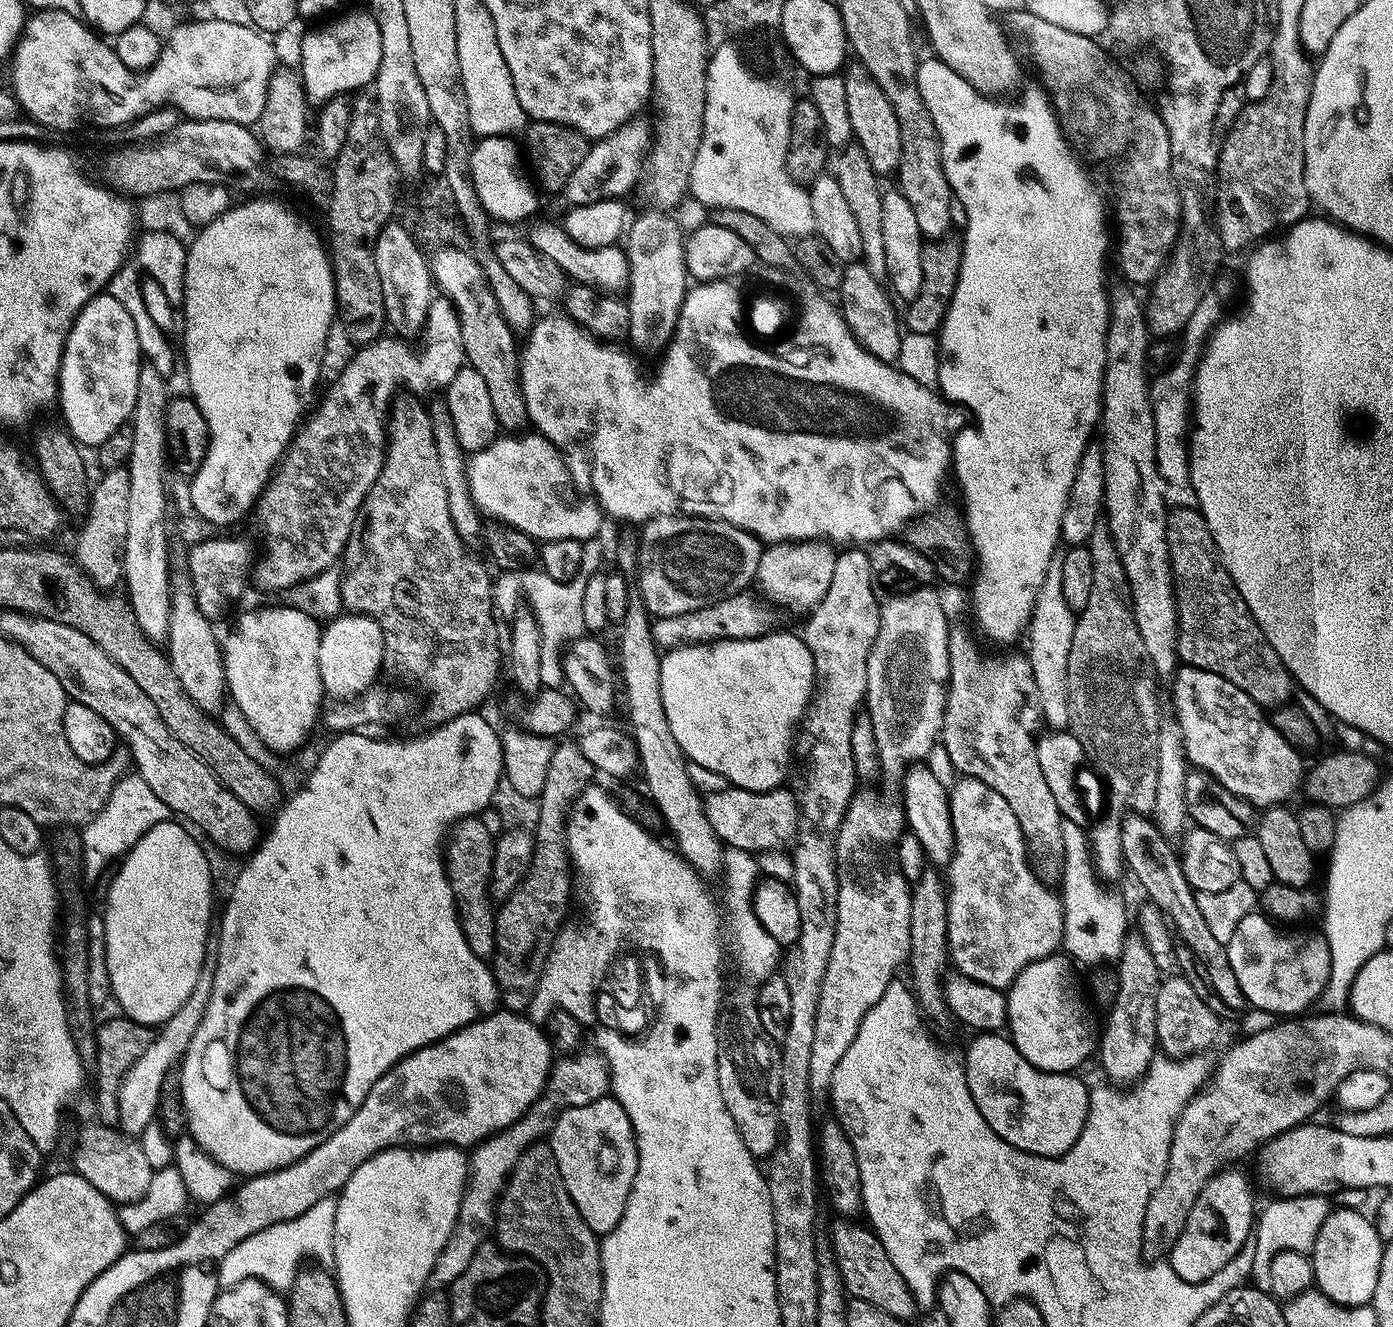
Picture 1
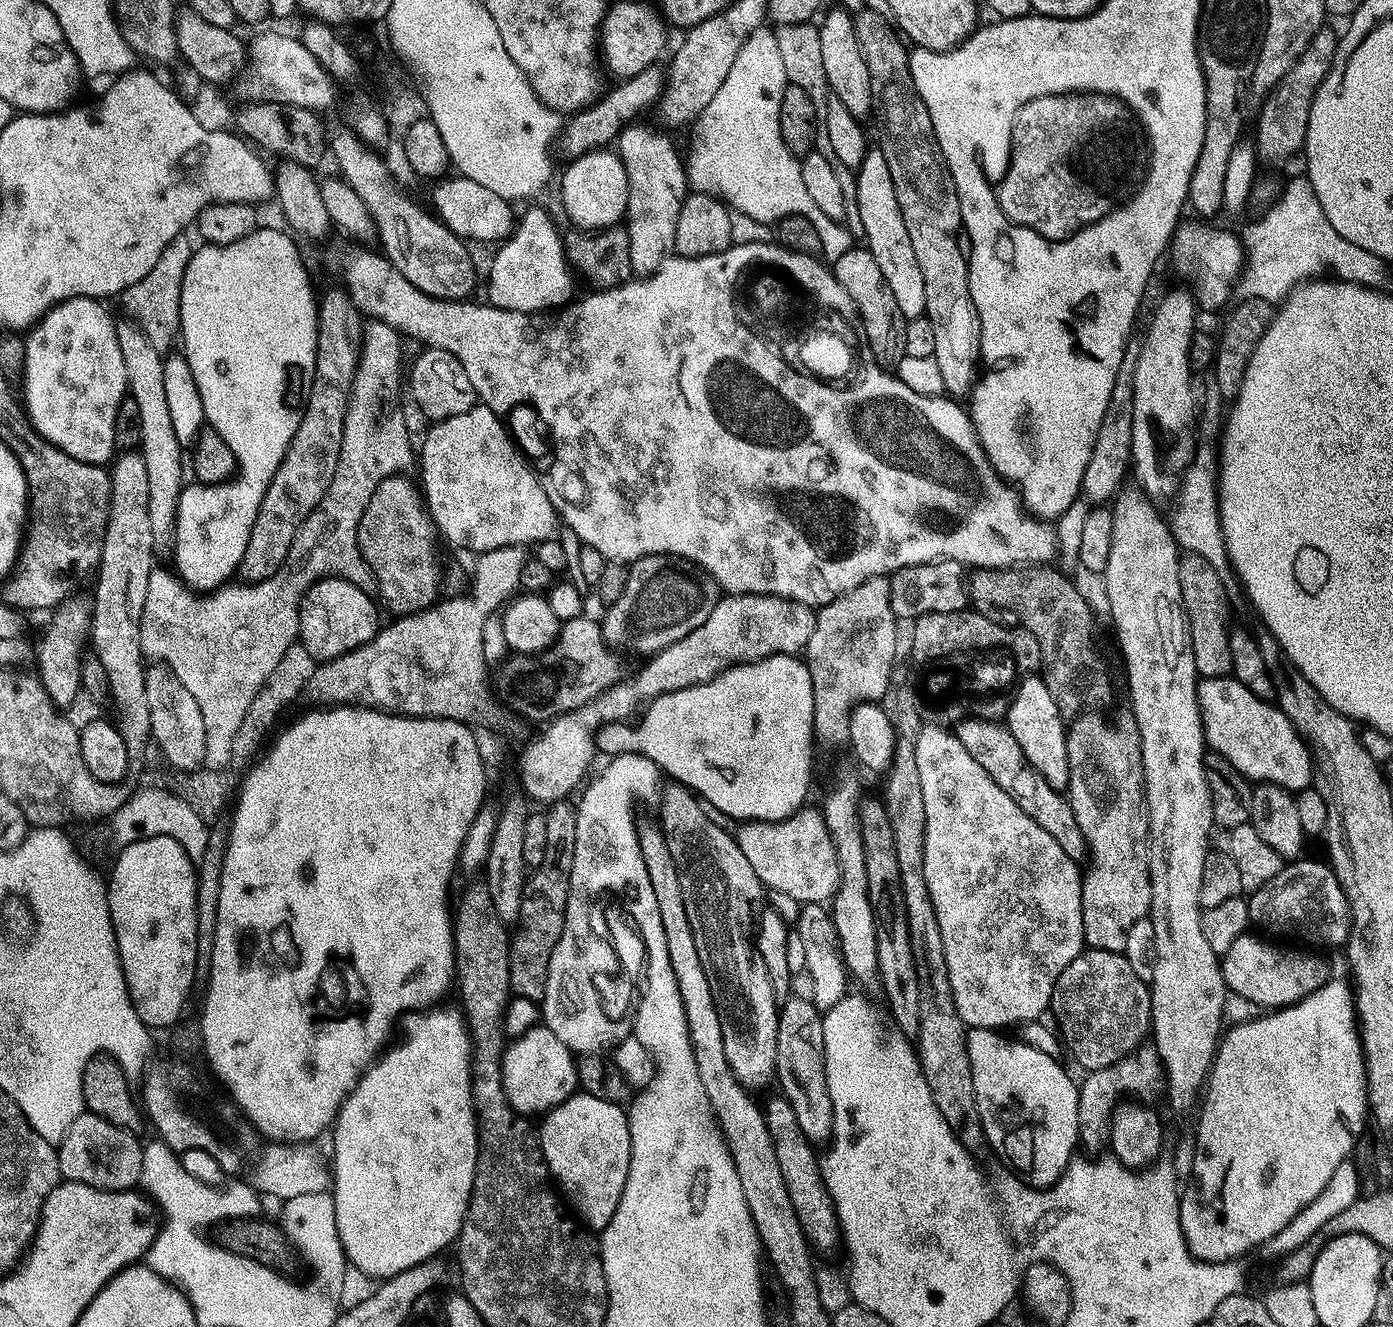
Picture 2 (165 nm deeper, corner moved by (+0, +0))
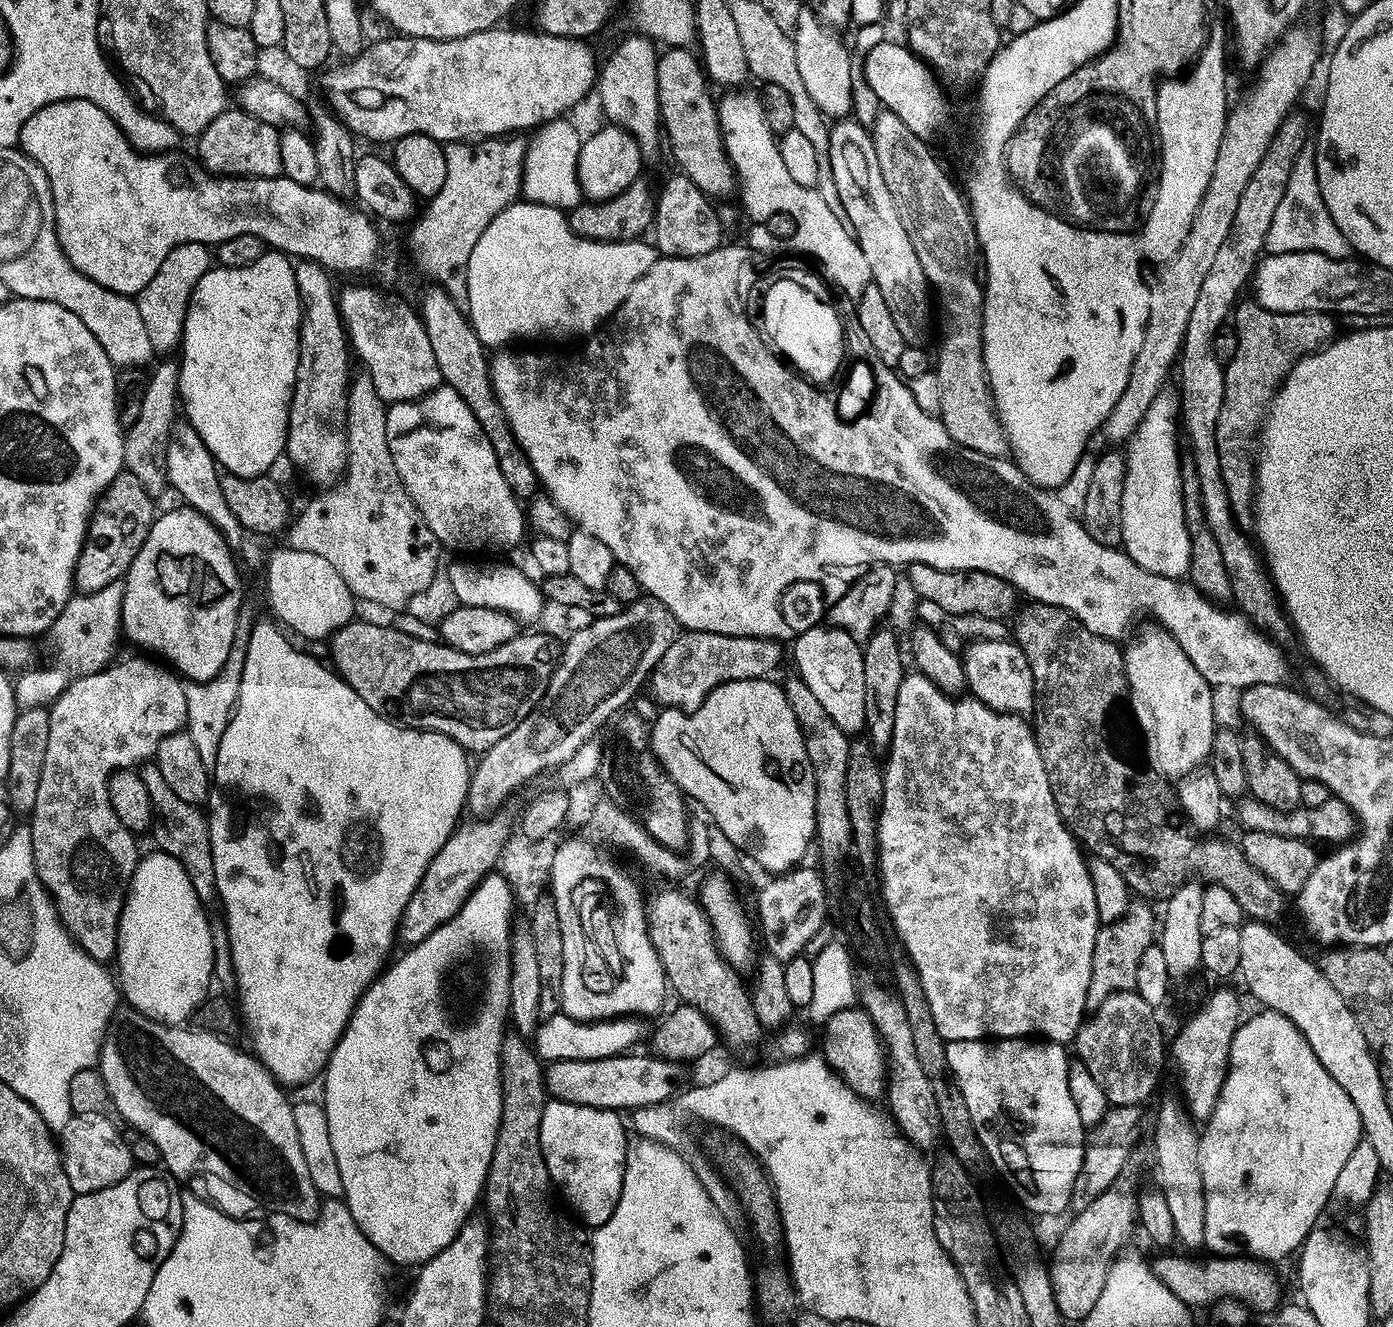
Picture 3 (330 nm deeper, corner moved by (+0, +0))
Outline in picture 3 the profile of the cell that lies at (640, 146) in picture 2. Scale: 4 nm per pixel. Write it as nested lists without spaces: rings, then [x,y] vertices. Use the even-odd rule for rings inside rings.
[[[633,34],[628,36],[608,56],[608,61],[603,61],[602,69],[598,74],[598,92],[600,88],[600,108],[609,125],[625,128],[638,142],[641,157],[645,161],[656,160],[662,148],[662,121],[660,119],[660,103],[658,102],[658,74],[656,73],[656,57],[658,48],[651,39],[645,35]]]

